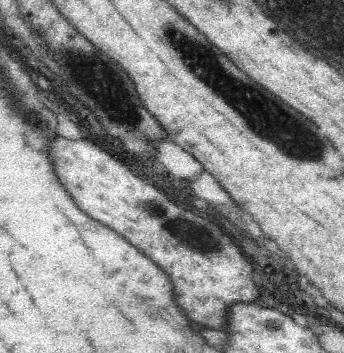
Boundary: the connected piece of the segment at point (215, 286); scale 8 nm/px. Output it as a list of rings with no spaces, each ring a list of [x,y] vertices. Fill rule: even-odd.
[[[56,136],[47,148],[47,157],[51,162],[55,179],[70,195],[76,207],[92,220],[122,236],[168,276],[174,290],[174,302],[182,310],[186,320],[223,331],[226,328],[226,311],[232,304],[252,304],[259,297],[256,285],[250,280],[250,264],[240,256],[238,248],[230,242],[230,238],[222,236],[222,232],[214,224],[208,226],[204,218],[194,216],[190,211],[174,205],[167,194],[142,182],[138,176],[128,172],[124,164],[100,150],[96,144]]]

